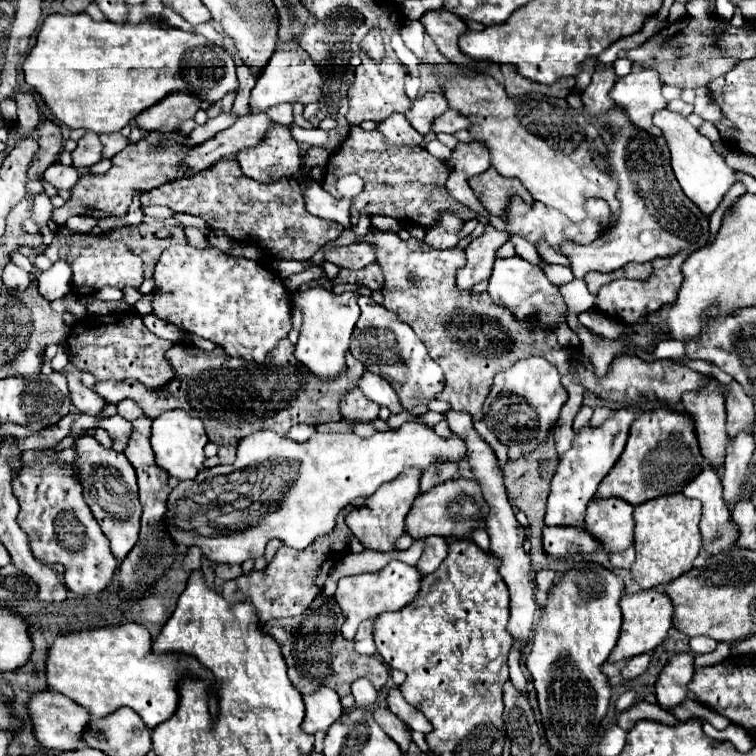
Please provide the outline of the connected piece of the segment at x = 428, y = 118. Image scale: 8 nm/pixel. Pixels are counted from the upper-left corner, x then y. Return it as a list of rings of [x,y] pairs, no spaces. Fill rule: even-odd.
[[[426,92],[424,96],[412,102],[410,110],[404,116],[422,136],[426,136],[432,132],[432,120],[436,120],[436,116],[442,116],[442,112],[446,110],[448,110],[448,102],[444,100],[442,94]]]

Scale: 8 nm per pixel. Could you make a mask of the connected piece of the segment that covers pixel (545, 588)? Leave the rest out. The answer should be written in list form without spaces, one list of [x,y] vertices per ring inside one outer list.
[[[540,570],[540,574],[536,574],[536,582],[538,582],[538,590],[542,594],[548,594],[550,588],[554,586],[554,572],[552,570]]]

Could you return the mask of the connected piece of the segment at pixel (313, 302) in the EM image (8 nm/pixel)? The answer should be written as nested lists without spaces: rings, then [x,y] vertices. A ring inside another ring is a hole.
[[[308,288],[294,294],[294,306],[302,310],[302,330],[298,344],[294,348],[296,360],[308,368],[318,380],[336,378],[346,366],[346,352],[350,346],[350,336],[354,330],[354,322],[360,316],[360,308],[356,304],[356,294],[344,292],[340,296],[332,294],[324,288]]]

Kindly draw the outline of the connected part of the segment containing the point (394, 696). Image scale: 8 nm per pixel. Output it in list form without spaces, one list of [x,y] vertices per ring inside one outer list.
[[[394,686],[394,688],[388,688],[388,694],[386,694],[386,704],[390,708],[390,712],[394,712],[402,722],[406,722],[412,730],[418,730],[422,734],[430,732],[430,722],[424,718],[422,712],[418,712],[414,706],[410,706],[404,696],[400,694],[400,690]]]

